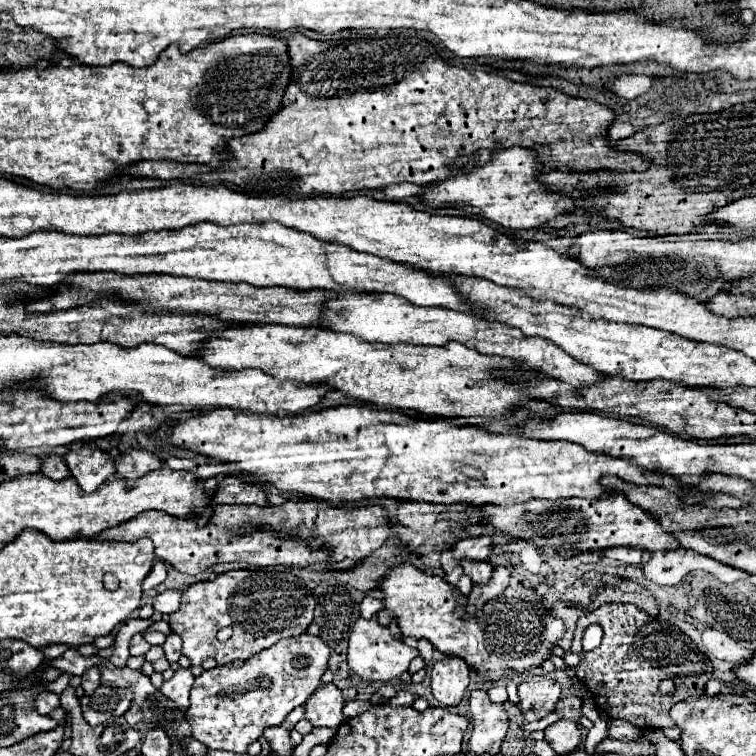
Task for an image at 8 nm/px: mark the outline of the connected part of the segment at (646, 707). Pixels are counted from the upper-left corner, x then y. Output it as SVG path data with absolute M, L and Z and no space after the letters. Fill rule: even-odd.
M605 603L599 609L583 615L577 621L575 627L575 635L573 635L573 645L571 645L571 653L581 657L581 663L577 667L573 667L577 679L587 687L587 691L593 695L599 711L607 717L617 717L623 721L633 723L639 729L663 729L663 727L675 727L673 719L669 717L669 709L677 703L683 701L685 697L691 695L703 695L705 683L713 677L713 663L709 661L709 657L705 653L701 653L697 649L697 645L677 627L671 625L663 619L657 617L649 617L645 611L639 611L635 605L623 605L623 603ZM597 623L603 627L605 635L603 635L603 643L591 651L585 653L581 649L581 637L587 625ZM675 677L675 687L677 693L671 695L661 695L657 685L661 679L673 679Z

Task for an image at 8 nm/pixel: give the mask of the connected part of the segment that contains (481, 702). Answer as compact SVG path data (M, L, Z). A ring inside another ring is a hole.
M471 691L469 707L473 717L473 731L469 737L471 753L499 753L499 745L507 733L507 713L503 705L493 703L487 691Z

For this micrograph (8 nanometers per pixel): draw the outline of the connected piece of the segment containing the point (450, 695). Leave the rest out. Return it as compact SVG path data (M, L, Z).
M447 657L435 661L431 667L431 691L433 697L443 705L459 705L469 685L469 665L459 657Z

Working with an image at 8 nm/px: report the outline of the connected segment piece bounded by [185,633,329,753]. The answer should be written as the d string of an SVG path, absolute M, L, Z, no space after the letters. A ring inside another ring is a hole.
M307 633L299 637L287 637L275 643L275 647L269 647L267 651L261 651L259 655L245 661L239 669L229 669L225 665L207 669L203 675L195 679L195 685L191 689L191 705L187 709L187 719L193 729L193 739L201 741L209 749L225 749L235 753L245 753L247 745L253 743L265 727L281 725L283 719L299 705L305 705L309 695L321 685L321 675L327 669L329 661L329 647L319 639L311 637Z

